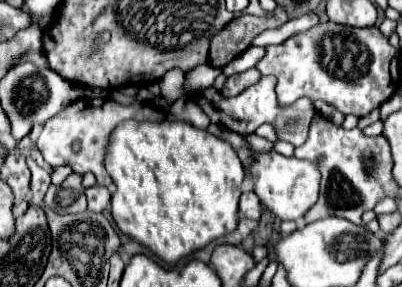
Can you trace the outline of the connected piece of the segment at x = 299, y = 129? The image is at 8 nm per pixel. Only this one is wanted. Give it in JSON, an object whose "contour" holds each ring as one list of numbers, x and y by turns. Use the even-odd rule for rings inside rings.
{"contour":[[266,75,266,77,260,77,258,83,250,85,246,91,242,91,240,95,236,97,224,97,215,90,214,87,208,89,201,89,200,91,194,91,191,94,191,98,201,107,201,109,209,117,211,123,221,124,225,128,236,131,236,133,254,133,262,123,270,123,274,129,276,129,276,135,278,139,282,141,290,141,294,147,302,145,308,137,308,129,310,129,310,121,314,117,314,103,312,99,308,97,302,97,298,99,294,105,278,105,276,101,276,95,274,95,274,87,276,87,276,77,272,75]]}

